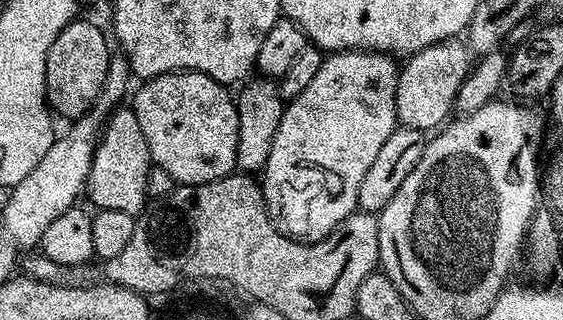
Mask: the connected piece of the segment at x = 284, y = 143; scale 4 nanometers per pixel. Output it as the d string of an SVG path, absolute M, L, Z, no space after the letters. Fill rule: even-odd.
M354 49L352 51L329 53L325 55L323 65L319 65L319 74L307 84L307 89L303 89L303 93L299 93L299 97L290 99L285 103L285 112L279 121L279 133L275 133L275 141L271 145L271 157L267 157L267 165L259 179L261 191L265 195L265 210L273 218L273 224L284 235L290 235L292 239L296 239L302 243L318 243L319 240L327 238L347 216L352 215L354 211L358 210L359 184L363 181L363 176L367 174L367 169L371 169L371 164L379 154L380 147L386 143L387 137L391 137L391 133L399 125L396 115L398 72L398 60L383 51Z

